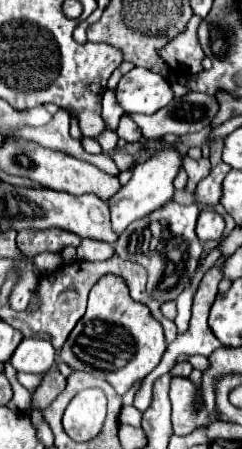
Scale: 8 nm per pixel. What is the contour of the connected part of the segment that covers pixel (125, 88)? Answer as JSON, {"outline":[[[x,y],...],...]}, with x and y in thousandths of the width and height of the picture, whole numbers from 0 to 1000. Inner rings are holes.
{"outline":[[[579,149],[529,158],[479,194],[479,225],[529,256],[620,256],[694,234],[711,216],[719,207],[702,198],[702,185],[669,167]]]}

